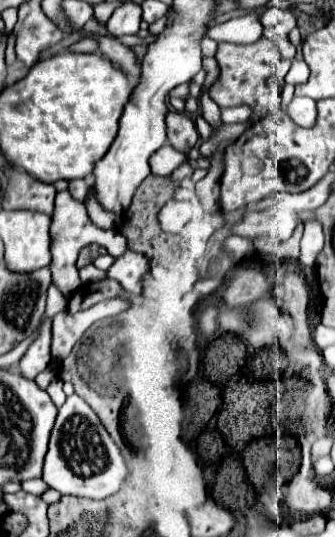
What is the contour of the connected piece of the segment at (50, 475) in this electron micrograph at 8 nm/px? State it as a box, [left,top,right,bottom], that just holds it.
[41,395,129,499]

